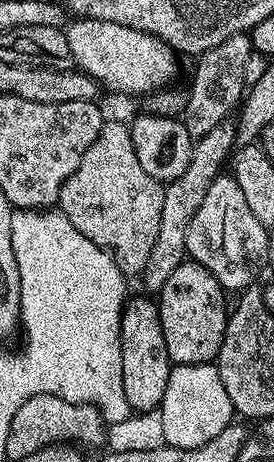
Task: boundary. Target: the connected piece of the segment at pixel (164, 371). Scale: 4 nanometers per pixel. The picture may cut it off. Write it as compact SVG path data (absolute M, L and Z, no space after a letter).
M127 297L120 320L122 341L122 367L124 368L124 396L128 396L131 411L158 410L168 388L168 376L172 363L168 356L168 344L164 344L164 328L160 324L158 303L153 297Z

